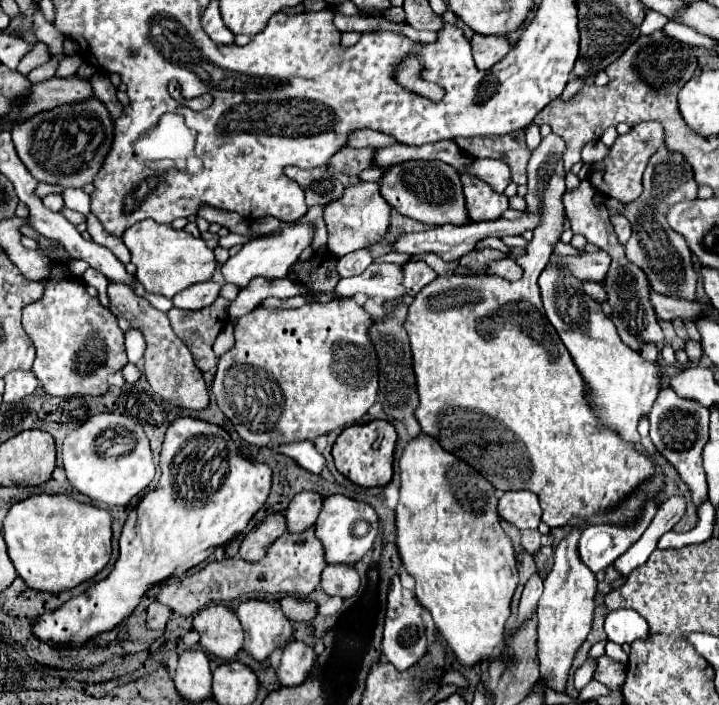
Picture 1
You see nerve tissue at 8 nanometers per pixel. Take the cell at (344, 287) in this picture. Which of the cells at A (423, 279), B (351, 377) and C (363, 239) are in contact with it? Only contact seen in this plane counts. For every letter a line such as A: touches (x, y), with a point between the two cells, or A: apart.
A: touches (401, 280)
B: touches (345, 297)
C: apart

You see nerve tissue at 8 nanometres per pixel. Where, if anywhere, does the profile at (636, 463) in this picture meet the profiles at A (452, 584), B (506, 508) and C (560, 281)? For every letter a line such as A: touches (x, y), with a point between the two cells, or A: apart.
A: touches (463, 461)
B: touches (532, 492)
C: touches (576, 366)

